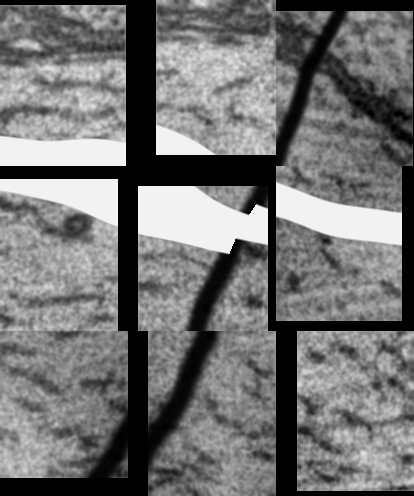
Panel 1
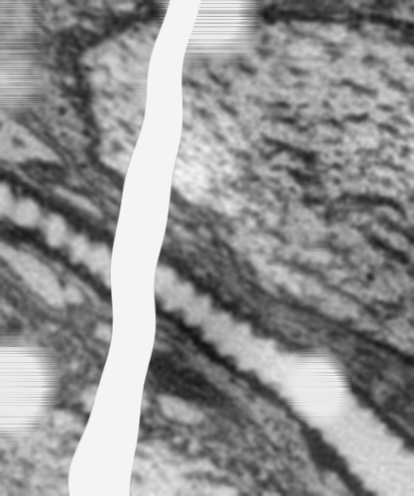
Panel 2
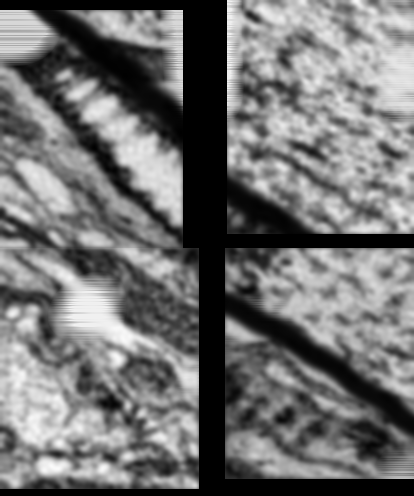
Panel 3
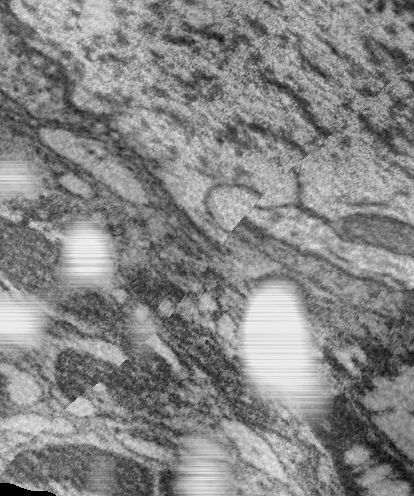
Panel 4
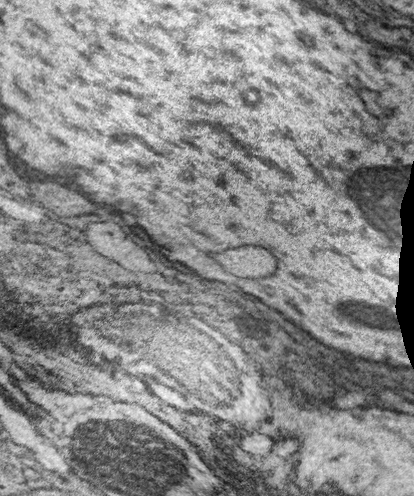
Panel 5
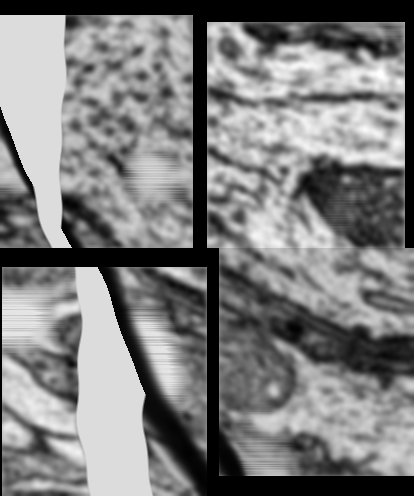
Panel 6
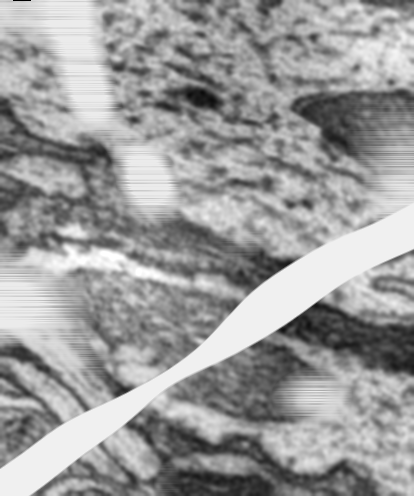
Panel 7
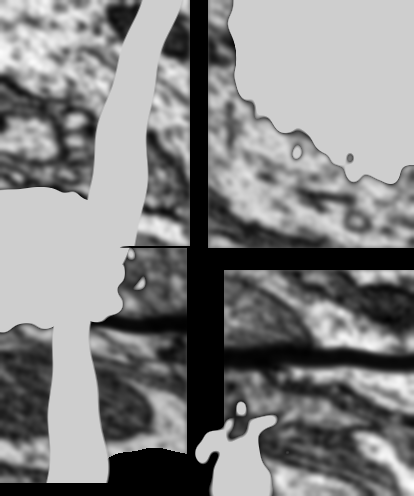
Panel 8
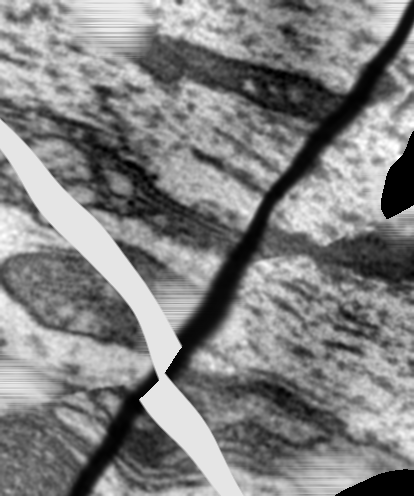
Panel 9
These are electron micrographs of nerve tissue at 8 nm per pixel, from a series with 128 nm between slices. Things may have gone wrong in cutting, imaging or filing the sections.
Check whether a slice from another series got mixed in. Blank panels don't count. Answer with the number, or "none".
1

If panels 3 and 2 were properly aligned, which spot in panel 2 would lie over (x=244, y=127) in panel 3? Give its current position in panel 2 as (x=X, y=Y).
(x=323, y=177)

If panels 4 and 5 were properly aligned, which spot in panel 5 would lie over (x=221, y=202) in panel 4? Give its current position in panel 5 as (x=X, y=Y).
(x=237, y=257)

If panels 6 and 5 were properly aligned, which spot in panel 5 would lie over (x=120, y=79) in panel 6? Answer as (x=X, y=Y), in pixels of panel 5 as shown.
(x=126, y=51)

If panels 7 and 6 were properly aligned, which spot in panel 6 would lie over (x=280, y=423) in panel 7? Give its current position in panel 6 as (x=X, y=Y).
(x=257, y=412)

